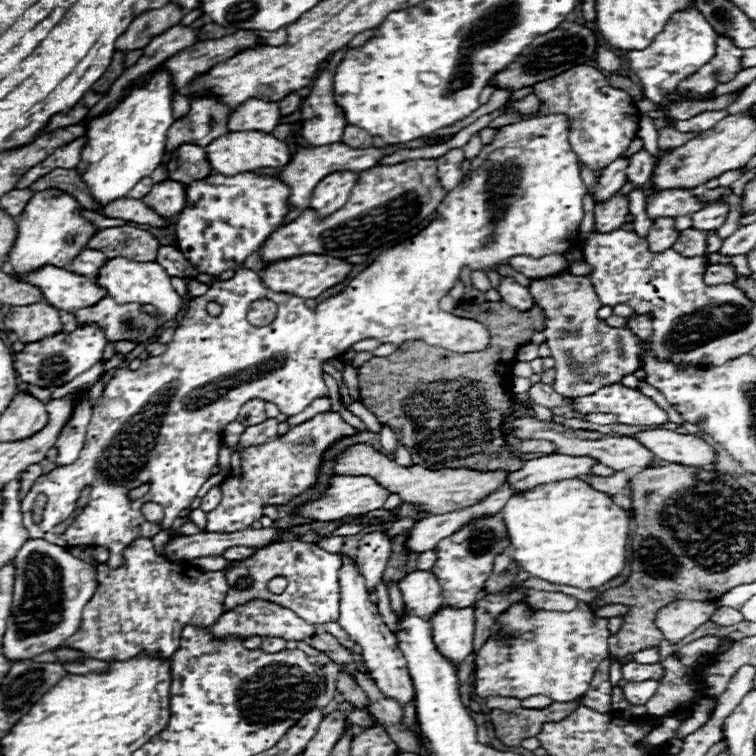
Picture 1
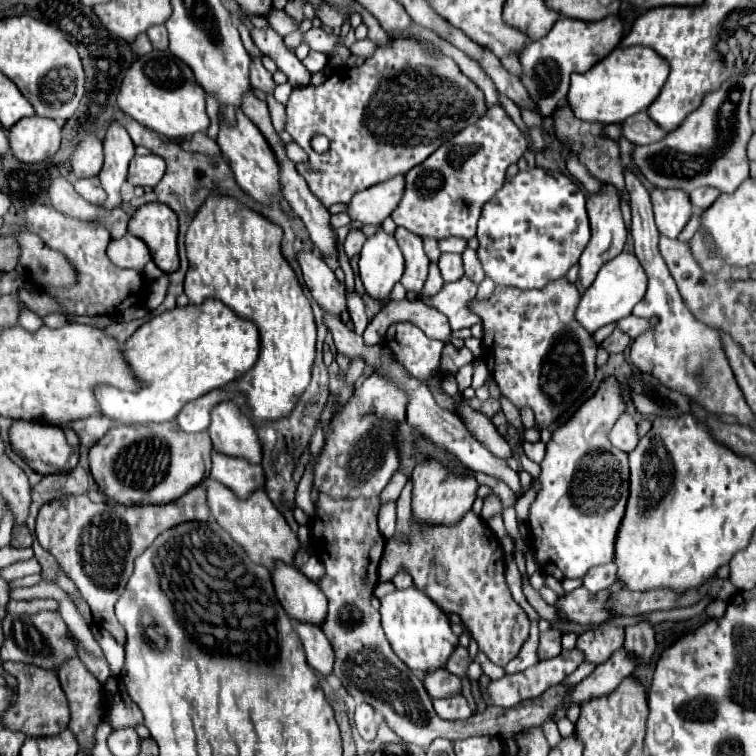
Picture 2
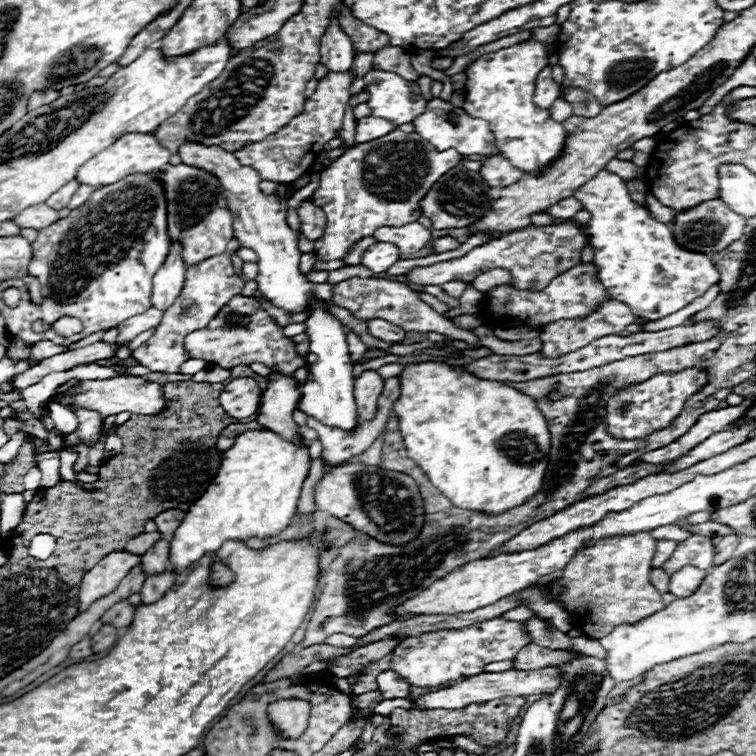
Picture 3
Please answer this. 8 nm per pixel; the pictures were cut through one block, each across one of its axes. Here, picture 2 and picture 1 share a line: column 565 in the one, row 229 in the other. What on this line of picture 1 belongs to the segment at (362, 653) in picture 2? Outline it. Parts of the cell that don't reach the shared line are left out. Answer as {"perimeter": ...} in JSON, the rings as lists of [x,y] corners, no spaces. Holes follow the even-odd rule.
{"perimeter":[[[696,228],[682,230],[678,244],[674,244],[674,250],[688,258],[702,256],[706,252],[706,238],[708,238],[706,230],[696,230]]]}

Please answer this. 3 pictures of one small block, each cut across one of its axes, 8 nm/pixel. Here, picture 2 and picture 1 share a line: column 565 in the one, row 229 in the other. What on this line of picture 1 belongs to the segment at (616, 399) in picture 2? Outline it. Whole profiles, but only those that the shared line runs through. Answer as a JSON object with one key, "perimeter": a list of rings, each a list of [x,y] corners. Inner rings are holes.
{"perimeter":[[[550,114],[536,116],[532,120],[522,120],[504,126],[496,132],[494,142],[484,146],[480,154],[472,160],[472,168],[458,188],[446,194],[446,200],[438,206],[436,218],[414,238],[382,252],[374,262],[368,264],[358,276],[350,280],[344,292],[324,300],[314,310],[310,310],[300,296],[282,294],[266,288],[260,276],[252,270],[238,270],[232,280],[216,282],[206,294],[192,298],[182,318],[174,340],[168,350],[160,356],[142,360],[144,368],[128,370],[118,368],[114,378],[106,384],[102,396],[98,398],[92,420],[88,424],[84,448],[74,464],[56,466],[52,472],[42,474],[26,498],[22,500],[24,526],[28,536],[42,538],[58,546],[104,546],[110,552],[110,566],[120,566],[122,550],[136,538],[152,538],[160,530],[168,530],[174,518],[192,504],[202,484],[212,476],[212,468],[218,460],[218,448],[222,440],[222,430],[234,422],[240,414],[242,404],[252,398],[262,398],[280,408],[282,414],[300,414],[314,398],[328,396],[328,388],[322,378],[322,362],[328,358],[342,356],[346,348],[364,340],[380,338],[382,342],[394,342],[402,346],[406,340],[424,340],[430,346],[480,352],[488,346],[488,330],[474,320],[458,318],[450,312],[438,308],[438,300],[448,294],[454,286],[460,268],[470,266],[472,270],[494,270],[496,264],[506,264],[512,256],[534,256],[542,258],[548,254],[566,252],[570,242],[578,236],[578,228],[584,218],[582,200],[586,196],[586,186],[580,176],[580,162],[568,142],[568,116]],[[258,298],[268,298],[278,304],[278,316],[272,324],[254,328],[246,320],[248,302]],[[216,302],[222,306],[220,316],[208,316],[206,304]],[[150,482],[148,494],[138,500],[130,500],[128,492]],[[90,486],[90,502],[76,516],[72,526],[64,534],[54,534],[54,526],[70,518],[76,510],[80,490]],[[38,494],[46,494],[48,502],[44,508],[44,520],[36,526],[32,522],[32,502]],[[146,502],[156,502],[164,508],[164,518],[160,524],[144,520],[142,506]]]}

